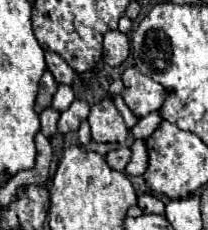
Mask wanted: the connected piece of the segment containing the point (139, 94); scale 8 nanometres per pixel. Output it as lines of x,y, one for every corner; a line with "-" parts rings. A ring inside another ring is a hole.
135,66
127,68
121,76
123,80
123,100
129,106
129,110
141,118
151,112
157,112
163,104
165,90
161,84
153,82
149,76
141,74

